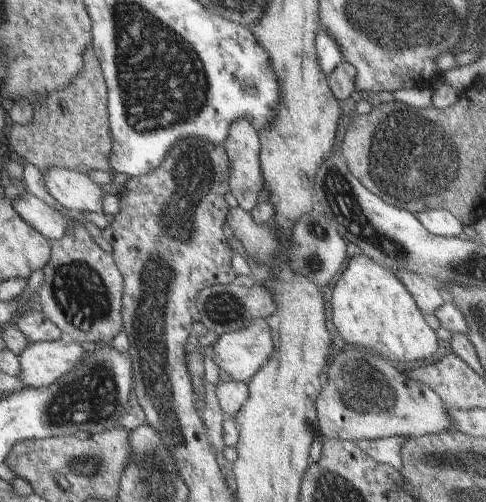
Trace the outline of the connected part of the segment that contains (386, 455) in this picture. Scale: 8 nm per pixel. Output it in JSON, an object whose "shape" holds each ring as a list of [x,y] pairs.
{"shape":[[[384,437],[378,440],[349,440],[359,450],[363,450],[370,458],[375,459],[379,464],[388,465],[395,468],[397,471],[402,469],[399,450],[401,450],[401,442],[405,437]]]}

